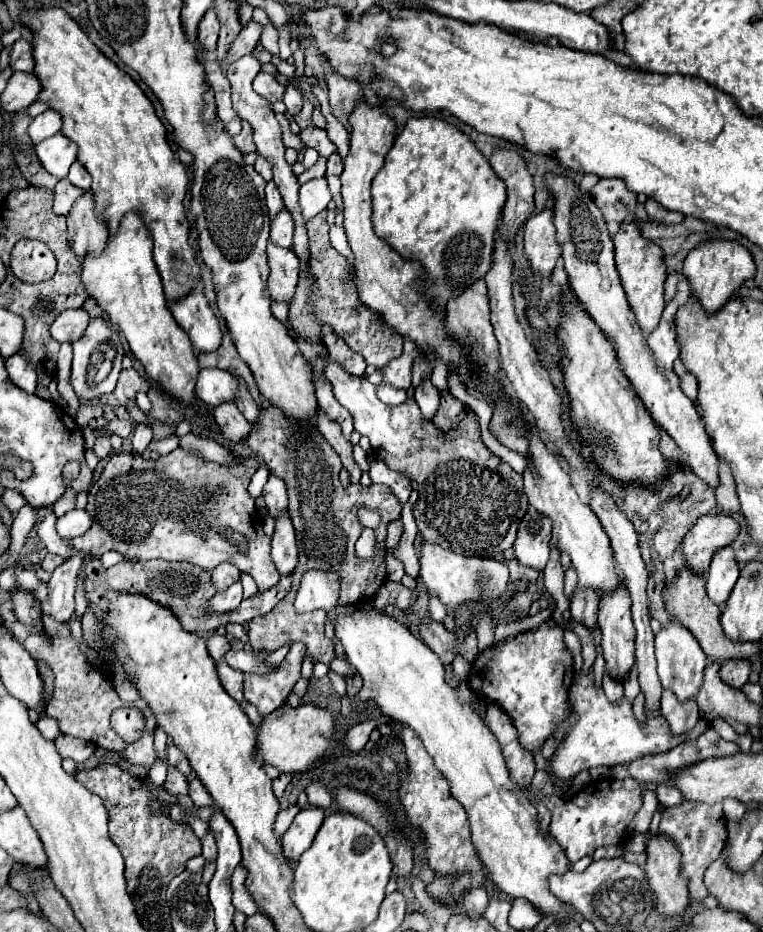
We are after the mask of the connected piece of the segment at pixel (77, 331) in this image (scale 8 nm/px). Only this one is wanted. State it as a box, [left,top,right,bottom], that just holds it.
[50,310,90,342]

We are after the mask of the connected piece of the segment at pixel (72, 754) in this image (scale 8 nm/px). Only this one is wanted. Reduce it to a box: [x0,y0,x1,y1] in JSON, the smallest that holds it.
[56,734,96,762]

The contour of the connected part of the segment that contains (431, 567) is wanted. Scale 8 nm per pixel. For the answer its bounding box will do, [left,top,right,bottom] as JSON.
[420,544,508,610]

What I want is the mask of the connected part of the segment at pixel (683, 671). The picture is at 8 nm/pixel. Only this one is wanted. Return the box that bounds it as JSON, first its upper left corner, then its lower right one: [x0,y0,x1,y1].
[656,620,706,702]

